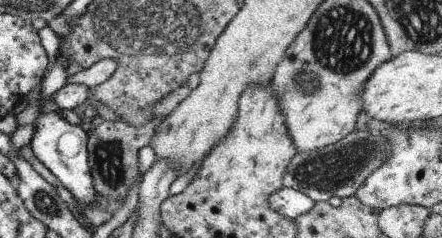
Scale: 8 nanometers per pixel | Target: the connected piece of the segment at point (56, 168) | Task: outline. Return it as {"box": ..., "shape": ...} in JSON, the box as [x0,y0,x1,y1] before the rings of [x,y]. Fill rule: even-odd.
{"box":[29,54,94,207],"shape":[[[56,54],[53,63],[44,71],[38,88],[38,101],[40,109],[34,122],[34,131],[29,143],[32,154],[38,161],[56,177],[59,184],[72,195],[72,199],[84,207],[94,205],[94,188],[90,177],[90,167],[88,165],[86,140],[88,133],[84,126],[71,125],[64,118],[62,113],[54,103],[52,97],[66,85],[68,74],[66,66],[68,61],[64,61],[60,55]]]}

